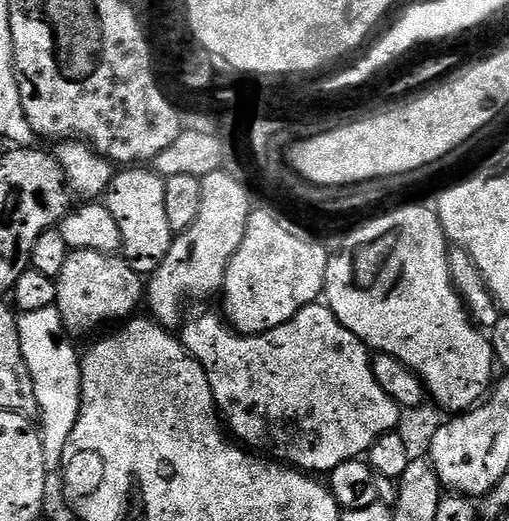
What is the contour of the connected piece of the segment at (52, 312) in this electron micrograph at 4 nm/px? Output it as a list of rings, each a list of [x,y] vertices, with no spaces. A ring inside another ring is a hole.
[[[57,306],[36,309],[33,313],[21,312],[18,315],[18,332],[20,350],[24,353],[24,361],[28,361],[28,373],[32,373],[32,385],[36,385],[36,401],[46,466],[50,469],[58,469],[61,468],[68,437],[72,437],[72,429],[76,429],[76,421],[80,413],[82,400],[80,351],[70,344],[71,336],[66,326],[62,324]]]

